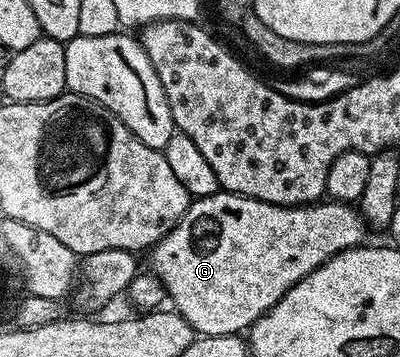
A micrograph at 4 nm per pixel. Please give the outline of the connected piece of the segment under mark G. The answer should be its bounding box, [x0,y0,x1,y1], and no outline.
[150,189,365,336]

